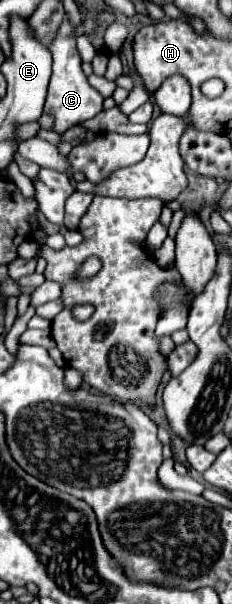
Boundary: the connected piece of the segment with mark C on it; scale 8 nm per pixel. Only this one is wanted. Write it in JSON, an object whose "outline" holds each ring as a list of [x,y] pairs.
{"outline":[[[65,16],[63,24],[59,26],[59,32],[51,44],[51,54],[53,54],[53,76],[49,82],[49,94],[45,102],[45,112],[55,116],[55,132],[65,132],[73,124],[81,124],[95,114],[103,110],[103,96],[89,86],[87,76],[81,70],[81,56],[77,54],[75,48],[75,28],[69,24],[69,16]]]}

